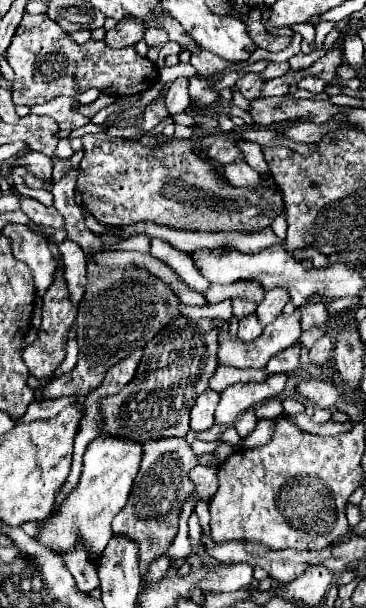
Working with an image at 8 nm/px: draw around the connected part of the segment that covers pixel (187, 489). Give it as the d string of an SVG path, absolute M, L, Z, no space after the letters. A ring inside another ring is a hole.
M166 438L156 442L146 442L142 452L142 462L138 476L134 480L130 498L120 514L112 522L114 534L124 534L140 544L140 572L144 574L150 560L160 558L170 546L178 532L178 520L182 506L190 494L194 494L194 482L190 480L190 470L198 464L198 454L186 438Z

